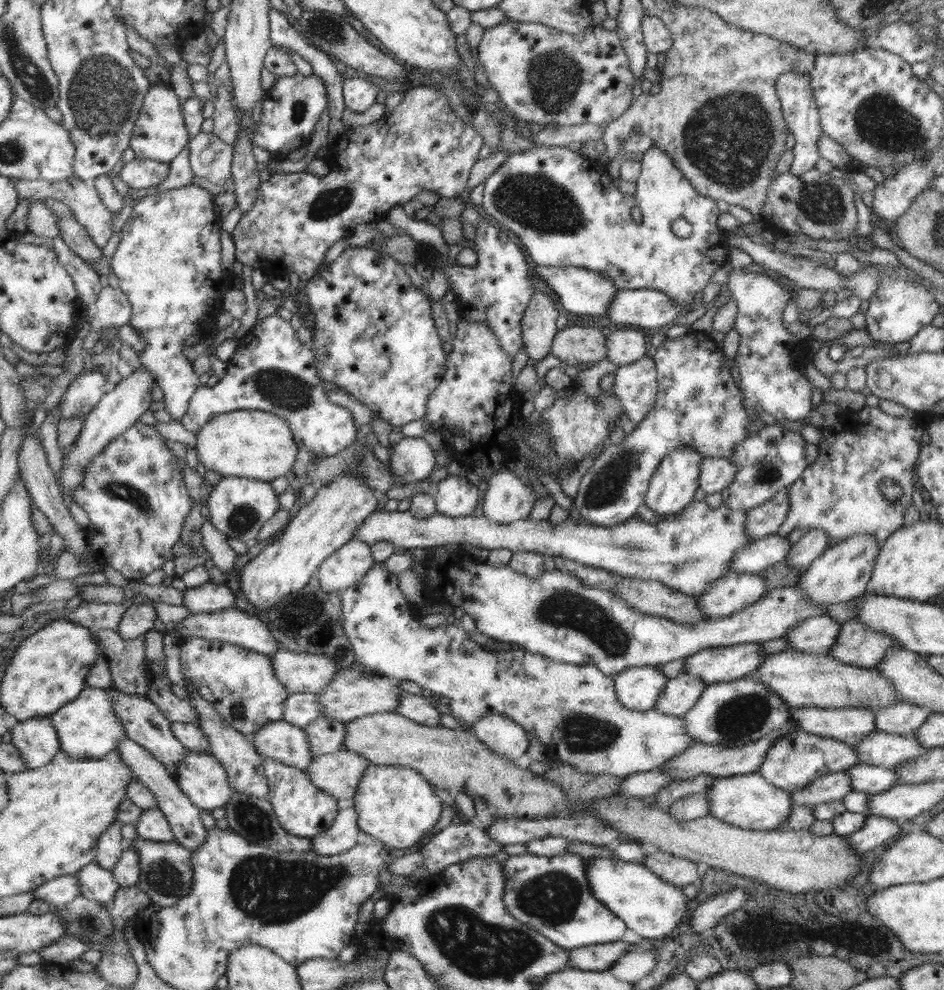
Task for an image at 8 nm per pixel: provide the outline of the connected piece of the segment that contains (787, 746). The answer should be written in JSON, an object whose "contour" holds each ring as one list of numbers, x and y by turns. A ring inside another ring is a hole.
{"contour":[[797,730,795,733,788,732,786,736,778,738,764,759,759,771,760,774,770,784,783,788,789,793,806,788,812,780,816,780,826,773,846,771,861,764,858,753,851,745,835,738,818,736,802,730]]}

